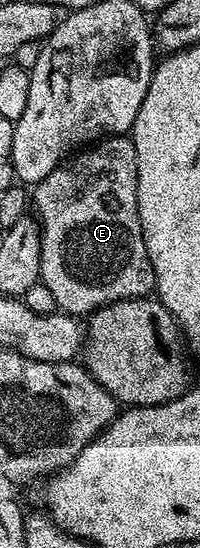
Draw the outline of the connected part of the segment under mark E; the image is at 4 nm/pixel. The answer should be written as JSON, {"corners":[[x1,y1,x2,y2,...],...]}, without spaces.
{"corners":[[128,136,107,137,74,152,40,181,31,193,41,227,40,284,55,295,62,313,88,315,105,305,136,297,149,297,155,289,155,271,143,243,143,227,137,202,137,156]]}

